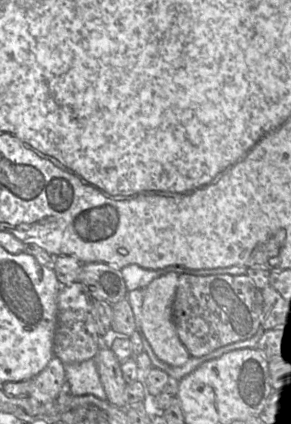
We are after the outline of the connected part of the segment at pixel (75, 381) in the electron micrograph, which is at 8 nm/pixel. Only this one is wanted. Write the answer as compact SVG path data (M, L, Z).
M94 359L77 364L64 364L64 370L70 394L74 396L93 395L100 400L106 400Z

